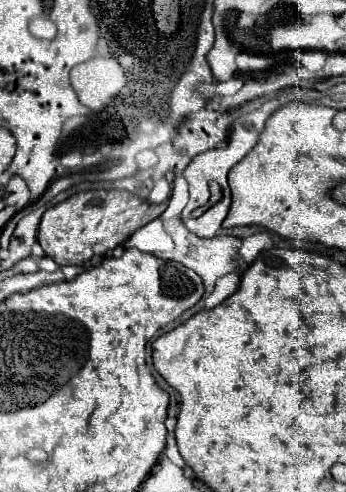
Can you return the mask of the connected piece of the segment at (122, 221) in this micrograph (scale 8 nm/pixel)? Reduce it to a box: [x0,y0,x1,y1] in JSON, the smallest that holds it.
[37,190,169,266]

